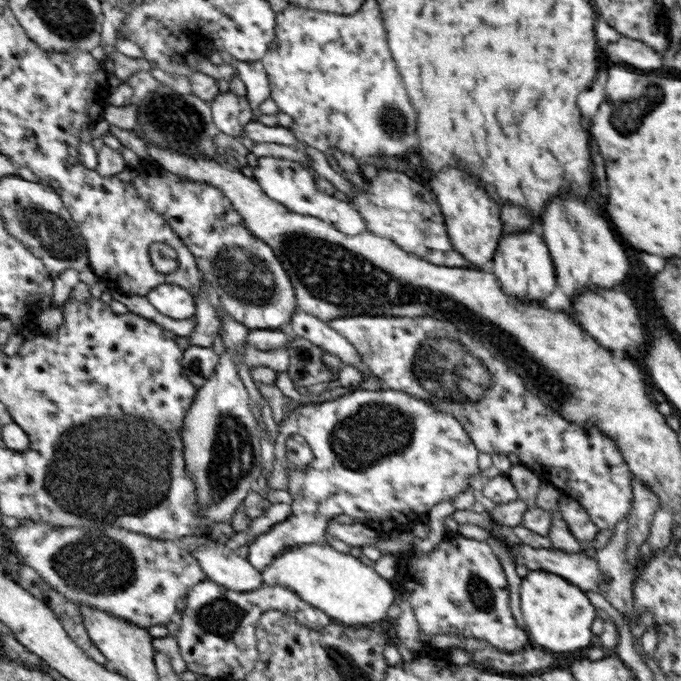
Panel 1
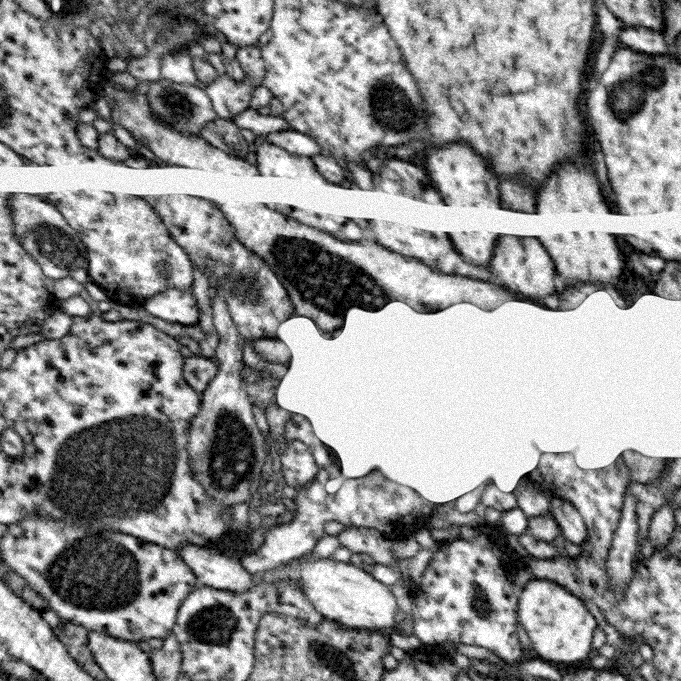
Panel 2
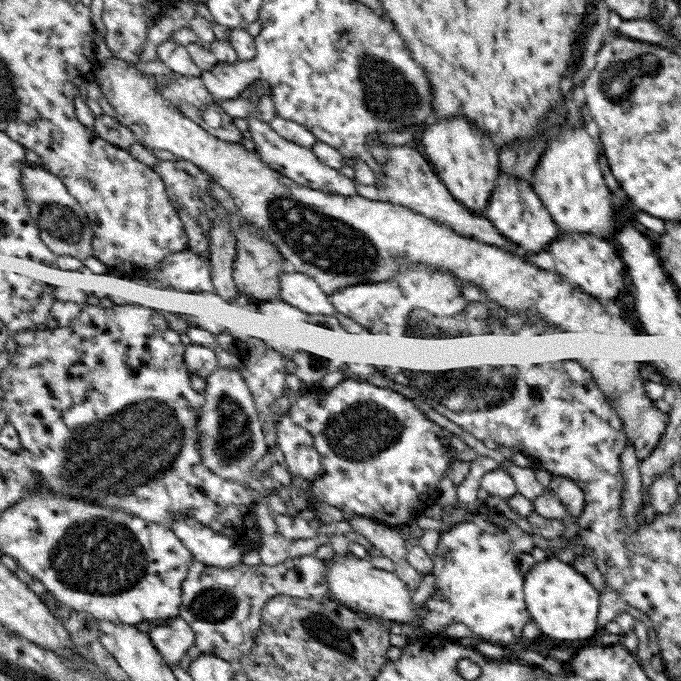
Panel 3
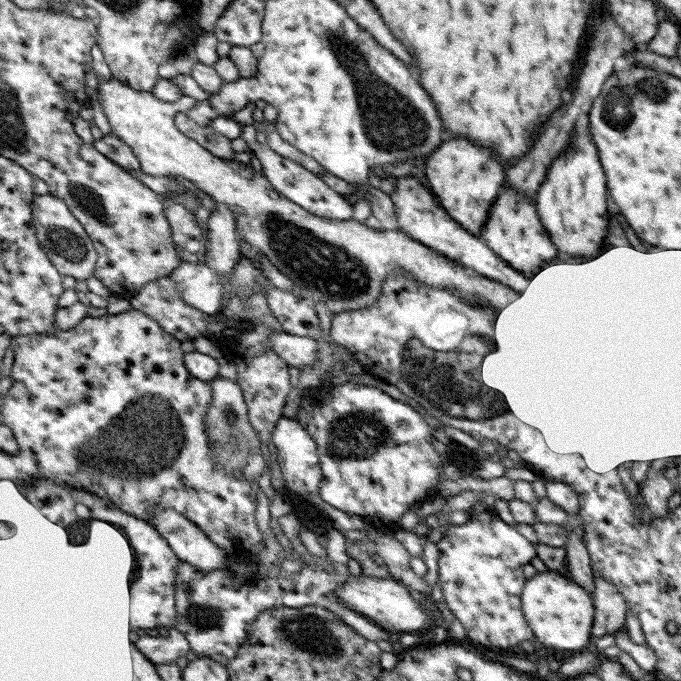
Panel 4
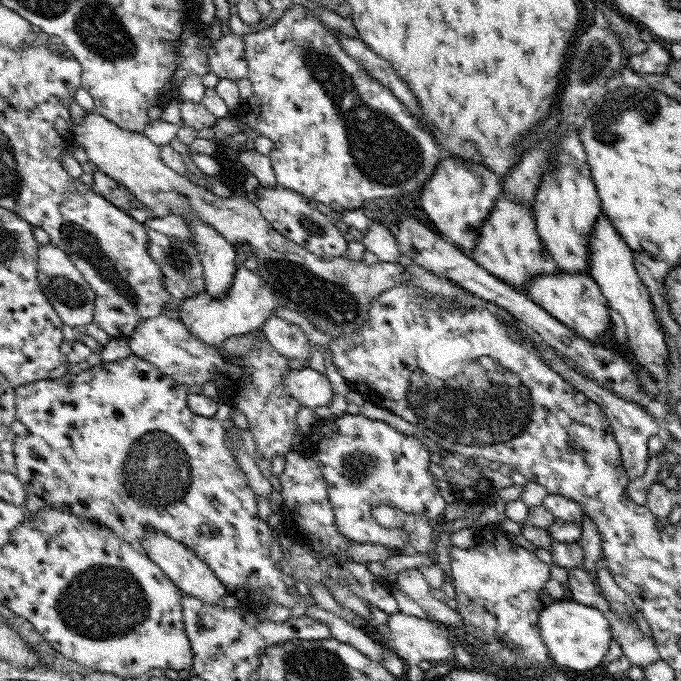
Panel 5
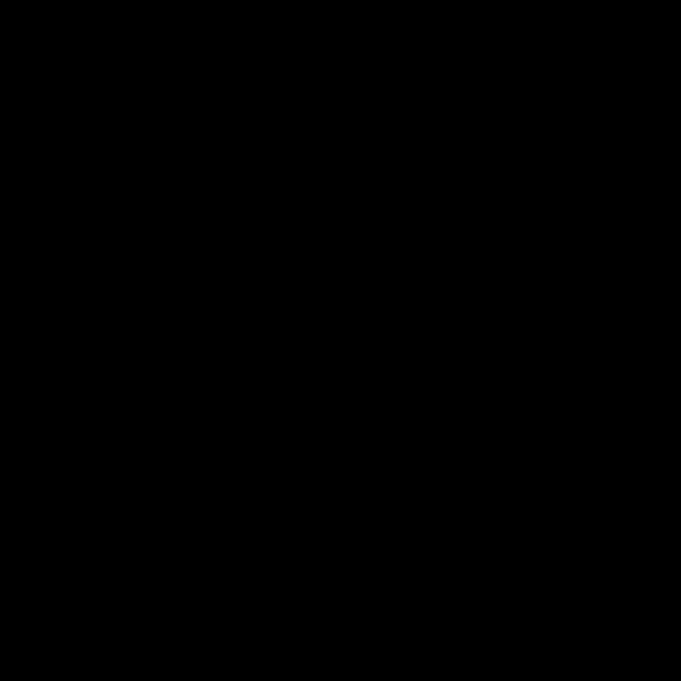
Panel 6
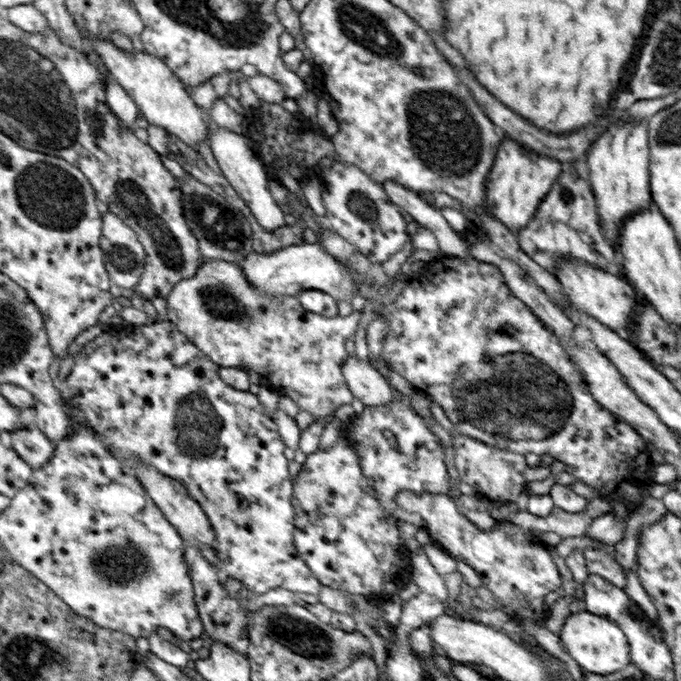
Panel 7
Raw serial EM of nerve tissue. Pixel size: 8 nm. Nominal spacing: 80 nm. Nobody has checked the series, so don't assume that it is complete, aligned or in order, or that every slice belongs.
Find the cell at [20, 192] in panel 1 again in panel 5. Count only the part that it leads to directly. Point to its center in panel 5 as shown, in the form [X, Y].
[71, 294]

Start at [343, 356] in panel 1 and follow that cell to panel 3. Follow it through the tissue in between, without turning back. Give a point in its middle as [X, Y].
[302, 291]

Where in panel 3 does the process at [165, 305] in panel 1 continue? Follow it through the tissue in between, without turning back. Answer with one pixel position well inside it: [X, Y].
[186, 270]

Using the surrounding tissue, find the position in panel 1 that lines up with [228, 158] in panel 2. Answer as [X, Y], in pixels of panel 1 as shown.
[228, 169]

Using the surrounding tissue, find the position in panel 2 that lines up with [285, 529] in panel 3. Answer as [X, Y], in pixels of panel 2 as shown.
[281, 545]

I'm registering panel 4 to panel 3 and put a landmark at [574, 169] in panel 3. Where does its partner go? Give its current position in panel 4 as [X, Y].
[576, 199]

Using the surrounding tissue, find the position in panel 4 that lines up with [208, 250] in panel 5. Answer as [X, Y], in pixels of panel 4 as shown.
[212, 211]

